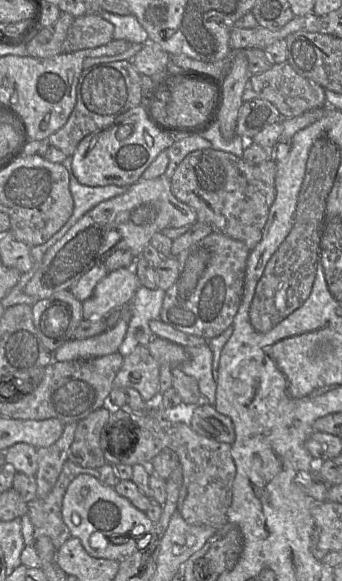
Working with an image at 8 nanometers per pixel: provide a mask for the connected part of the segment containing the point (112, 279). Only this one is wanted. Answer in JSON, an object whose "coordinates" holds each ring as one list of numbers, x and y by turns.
{"coordinates":[[132,268,110,271,95,286,91,297,82,302,83,318,106,318,116,310,127,309,140,286]]}

